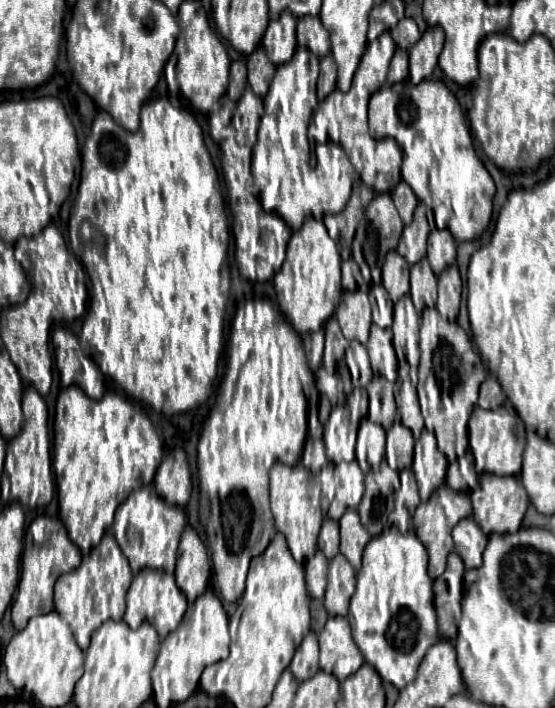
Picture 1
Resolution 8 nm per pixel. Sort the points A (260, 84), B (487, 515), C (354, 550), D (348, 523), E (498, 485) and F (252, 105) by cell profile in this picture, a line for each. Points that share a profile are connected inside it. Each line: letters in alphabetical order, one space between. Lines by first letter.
A
B E
C D
F

